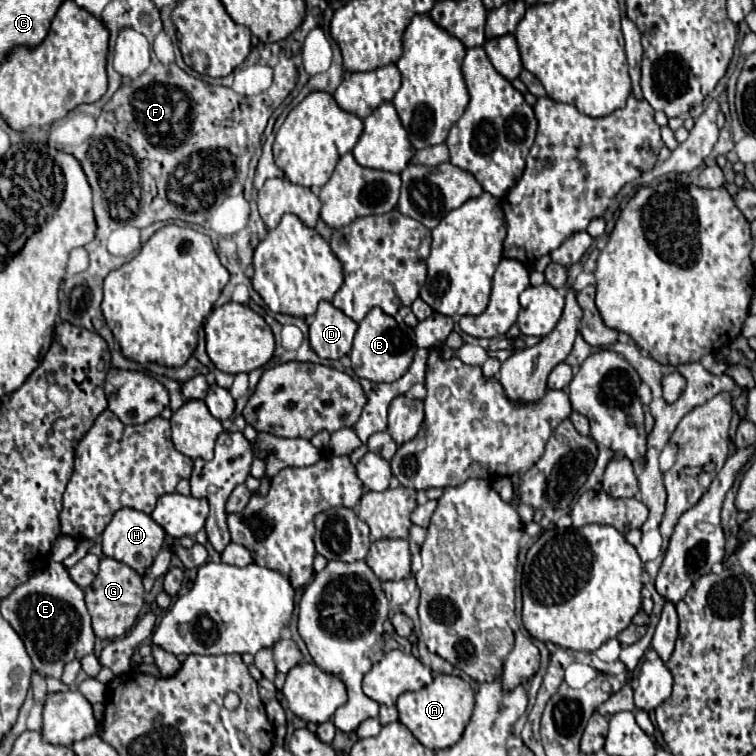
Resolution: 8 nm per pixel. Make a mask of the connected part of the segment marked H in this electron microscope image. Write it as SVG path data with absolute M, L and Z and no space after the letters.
M124 507L124 509L116 511L116 515L112 517L112 521L108 523L108 527L102 533L102 551L104 551L104 555L126 563L128 567L136 569L140 575L154 561L154 557L160 553L162 547L172 549L174 539L150 515L146 515L142 511L136 511L132 507Z

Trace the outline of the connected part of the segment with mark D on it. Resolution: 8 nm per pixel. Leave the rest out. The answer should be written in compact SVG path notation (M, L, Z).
M322 301L310 321L310 345L320 359L340 359L350 353L358 325L332 303Z

